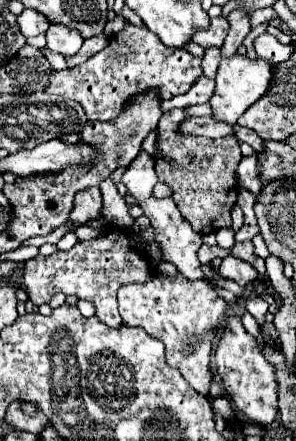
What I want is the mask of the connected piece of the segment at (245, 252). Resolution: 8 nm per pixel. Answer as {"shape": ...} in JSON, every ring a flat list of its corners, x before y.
{"shape":[[245,241,245,243,235,243,233,249,231,249,231,255,241,259,241,261,247,261,249,265,253,265,261,277,265,277,265,261,259,259,255,253,253,253,253,243,251,241]]}

